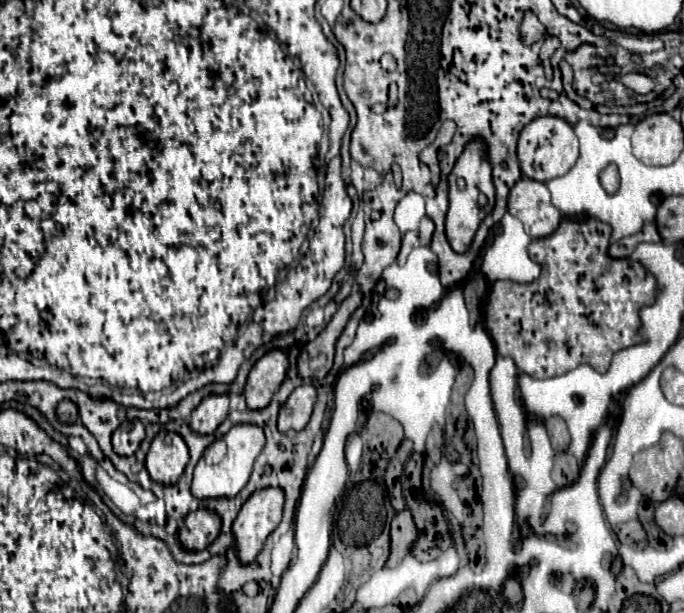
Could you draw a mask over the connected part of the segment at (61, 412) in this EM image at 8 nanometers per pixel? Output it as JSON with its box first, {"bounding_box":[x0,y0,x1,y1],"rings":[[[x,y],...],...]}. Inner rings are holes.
{"bounding_box":[56,401,78,425],"rings":[[[62,401],[56,409],[56,415],[58,415],[58,421],[66,423],[66,425],[72,425],[78,421],[78,409],[72,401]]]}

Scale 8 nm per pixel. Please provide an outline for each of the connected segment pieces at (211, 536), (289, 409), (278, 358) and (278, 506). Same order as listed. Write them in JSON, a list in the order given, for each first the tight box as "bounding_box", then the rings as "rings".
[{"bounding_box":[178,509,220,551],"rings":[[[198,509],[188,513],[188,517],[184,519],[184,527],[180,529],[178,539],[186,551],[202,551],[216,539],[218,533],[220,517],[212,511]]]},{"bounding_box":[278,385,316,433],"rings":[[[300,385],[292,391],[288,401],[282,405],[278,415],[278,431],[288,433],[290,429],[302,431],[312,415],[312,407],[316,401],[316,389],[310,385]]]},{"bounding_box":[244,351,288,411],"rings":[[[270,351],[262,359],[256,361],[248,375],[248,383],[244,387],[244,397],[246,405],[252,411],[268,407],[272,395],[284,381],[288,369],[288,359],[284,351]]]},{"bounding_box":[232,487,284,563],"rings":[[[278,487],[256,491],[240,509],[232,523],[234,549],[240,563],[252,563],[262,551],[266,537],[282,521],[284,493]]]}]

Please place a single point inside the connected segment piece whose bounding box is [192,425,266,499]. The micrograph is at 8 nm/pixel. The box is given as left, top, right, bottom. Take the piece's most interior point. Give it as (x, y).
(224, 479)

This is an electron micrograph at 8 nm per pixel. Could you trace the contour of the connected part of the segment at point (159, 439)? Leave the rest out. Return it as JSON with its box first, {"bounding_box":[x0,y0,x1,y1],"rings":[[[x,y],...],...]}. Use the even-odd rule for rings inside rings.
{"bounding_box":[146,431,188,483],"rings":[[[160,431],[146,455],[146,469],[154,483],[176,483],[188,463],[188,447],[184,439],[170,431]]]}

